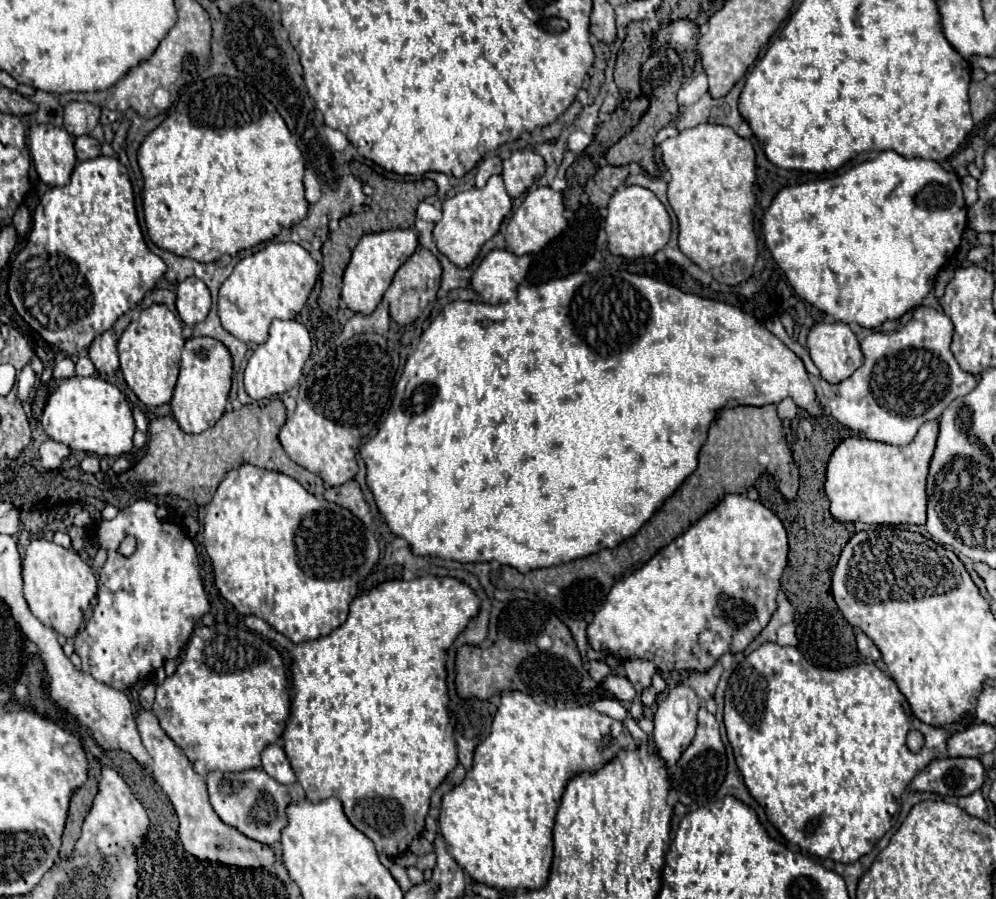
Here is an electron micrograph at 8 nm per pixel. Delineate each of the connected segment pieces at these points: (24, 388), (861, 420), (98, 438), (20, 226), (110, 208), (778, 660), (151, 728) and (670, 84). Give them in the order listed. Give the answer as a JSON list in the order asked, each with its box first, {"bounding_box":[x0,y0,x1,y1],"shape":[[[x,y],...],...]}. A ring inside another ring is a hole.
[{"bounding_box":[18,365,36,401],"shape":[[[26,365],[20,373],[20,379],[18,379],[18,393],[20,393],[18,397],[20,397],[20,401],[26,401],[30,389],[34,387],[34,383],[36,383],[36,373],[32,371],[30,365]]]},{"bounding_box":[765,307,976,445],"shape":[[[918,307],[912,319],[892,333],[874,331],[864,337],[860,343],[864,353],[862,367],[836,385],[818,375],[807,349],[788,336],[778,316],[767,319],[765,325],[802,359],[810,375],[818,379],[820,399],[826,411],[844,427],[872,441],[908,445],[926,421],[938,419],[956,397],[968,395],[976,387],[974,375],[962,371],[950,351],[952,321],[934,307]]]},{"bounding_box":[42,375,136,457],"shape":[[[92,375],[60,381],[42,411],[42,429],[50,439],[70,445],[74,451],[118,457],[132,449],[132,435],[136,427],[130,405],[118,387]]]},{"bounding_box":[12,203,30,237],"shape":[[[22,203],[22,205],[18,207],[18,211],[14,213],[14,217],[12,217],[12,223],[14,223],[16,231],[18,231],[18,237],[26,235],[28,227],[30,227],[30,211],[28,211],[28,207],[26,207],[24,203]]]},{"bounding_box":[8,155,164,355],"shape":[[[100,155],[78,163],[70,183],[50,187],[36,205],[24,249],[10,265],[8,297],[18,315],[36,333],[48,343],[58,345],[66,355],[72,355],[78,349],[88,349],[94,337],[112,329],[116,319],[140,303],[144,293],[150,291],[164,273],[164,261],[144,243],[126,167],[116,157]]]},{"bounding_box":[724,643,950,863],"shape":[[[764,643],[756,651],[752,651],[730,675],[728,687],[726,687],[726,709],[724,709],[724,725],[728,731],[728,741],[732,745],[736,765],[742,773],[742,779],[750,791],[750,795],[760,803],[764,809],[768,821],[778,829],[778,833],[790,841],[792,845],[798,845],[800,849],[808,851],[810,855],[816,855],[820,859],[832,859],[840,863],[854,863],[862,855],[870,853],[874,845],[884,837],[884,833],[892,827],[896,815],[900,813],[900,799],[910,781],[914,779],[916,773],[920,773],[932,759],[940,757],[946,749],[946,739],[950,737],[948,731],[944,729],[934,729],[928,725],[922,725],[916,721],[916,729],[924,735],[924,745],[918,753],[912,753],[906,745],[906,735],[912,729],[912,719],[908,713],[908,703],[904,695],[898,691],[896,683],[882,673],[874,663],[860,663],[844,669],[824,669],[824,667],[814,667],[804,655],[800,653],[798,647],[780,647],[776,643]]]},{"bounding_box":[136,709,276,867],"shape":[[[140,709],[136,715],[136,725],[140,731],[142,743],[152,757],[152,775],[154,775],[156,783],[162,787],[162,791],[168,795],[168,799],[174,803],[174,809],[176,809],[176,815],[180,821],[178,835],[180,835],[184,849],[198,859],[220,861],[220,863],[232,865],[232,867],[272,865],[276,859],[274,849],[244,837],[242,833],[238,833],[236,829],[232,829],[220,821],[220,817],[214,813],[214,809],[208,801],[206,779],[200,777],[192,769],[192,765],[188,763],[188,759],[180,751],[180,747],[176,747],[176,743],[172,743],[172,739],[164,733],[164,729],[160,727],[160,721],[156,719],[156,713],[152,709]]]},{"bounding_box":[606,47,682,177],"shape":[[[668,47],[666,51],[660,51],[652,57],[648,57],[642,65],[642,95],[650,101],[650,107],[648,111],[642,115],[640,123],[630,131],[626,133],[616,145],[612,145],[606,153],[606,161],[610,165],[628,165],[628,163],[638,163],[644,171],[648,171],[650,175],[654,177],[660,177],[660,169],[654,161],[654,137],[656,133],[668,125],[676,113],[678,113],[678,103],[676,103],[676,93],[680,89],[680,83],[682,83],[682,63],[680,63],[680,57],[678,53]]]}]

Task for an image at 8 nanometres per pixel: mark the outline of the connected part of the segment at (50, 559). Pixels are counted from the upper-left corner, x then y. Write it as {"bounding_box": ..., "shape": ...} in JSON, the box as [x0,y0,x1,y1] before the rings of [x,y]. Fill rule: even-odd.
{"bounding_box":[22,539,96,637],"shape":[[[34,539],[28,543],[22,559],[22,577],[24,577],[24,599],[34,617],[44,625],[56,629],[66,637],[72,637],[82,625],[82,615],[96,595],[96,577],[94,571],[82,561],[82,557],[72,551],[56,545],[54,541]]]}

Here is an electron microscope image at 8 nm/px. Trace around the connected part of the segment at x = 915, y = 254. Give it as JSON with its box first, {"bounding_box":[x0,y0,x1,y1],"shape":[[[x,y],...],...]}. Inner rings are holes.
{"bounding_box":[760,151,966,329],"shape":[[[882,151],[878,157],[874,157],[870,161],[864,161],[860,165],[854,165],[852,169],[844,171],[842,175],[822,177],[822,179],[816,179],[816,181],[810,181],[810,183],[784,187],[772,199],[770,207],[762,213],[760,225],[762,225],[762,235],[764,235],[768,251],[772,253],[774,261],[778,263],[778,267],[786,273],[786,279],[792,285],[792,289],[804,301],[808,301],[810,305],[818,307],[820,311],[832,315],[836,321],[858,323],[860,327],[876,329],[888,319],[900,319],[906,311],[910,311],[912,307],[920,305],[922,299],[928,295],[928,291],[932,289],[932,283],[936,279],[938,269],[952,257],[952,253],[960,245],[962,231],[966,227],[966,205],[964,205],[964,197],[962,197],[962,189],[960,189],[958,177],[954,173],[944,171],[940,167],[940,163],[918,159],[918,157],[906,159],[906,157],[902,157],[902,155],[894,153],[894,151]]]}

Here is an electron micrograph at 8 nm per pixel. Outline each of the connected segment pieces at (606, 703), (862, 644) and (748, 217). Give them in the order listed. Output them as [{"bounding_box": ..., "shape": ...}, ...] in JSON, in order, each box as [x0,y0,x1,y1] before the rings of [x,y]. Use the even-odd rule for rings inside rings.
[{"bounding_box":[590,699,628,721],"shape":[[[601,699],[601,706],[597,706],[597,702],[591,702],[590,706],[618,721],[624,721],[628,715],[625,707],[618,700],[614,699]]]},{"bounding_box":[856,631,880,661],"shape":[[[862,631],[856,633],[856,645],[858,645],[858,651],[860,651],[864,657],[868,657],[868,659],[872,659],[872,661],[878,661],[878,659],[880,659],[878,647],[876,647],[874,641],[872,641],[870,637],[866,637]]]},{"bounding_box":[660,125,756,285],"shape":[[[698,125],[692,129],[680,131],[676,137],[666,139],[660,145],[662,163],[670,171],[668,183],[668,203],[672,205],[678,219],[678,247],[680,251],[696,263],[702,271],[710,273],[714,281],[724,285],[738,285],[752,275],[752,267],[756,263],[756,233],[752,227],[752,209],[756,205],[756,197],[752,193],[752,185],[756,181],[756,155],[754,147],[748,139],[742,139],[734,133],[734,129],[724,125]]]}]

